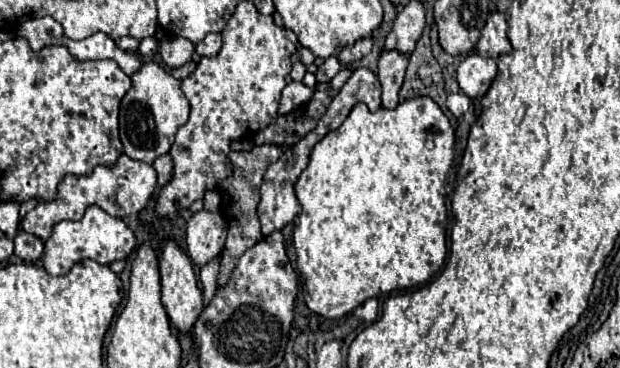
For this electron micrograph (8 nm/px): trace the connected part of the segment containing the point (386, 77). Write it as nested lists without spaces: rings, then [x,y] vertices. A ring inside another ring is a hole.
[[[384,51],[378,61],[378,79],[382,83],[382,107],[396,109],[400,99],[398,91],[404,81],[408,57],[400,55],[398,51]]]

